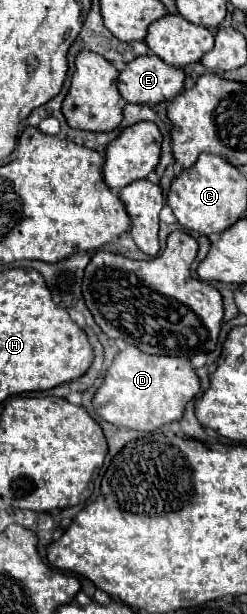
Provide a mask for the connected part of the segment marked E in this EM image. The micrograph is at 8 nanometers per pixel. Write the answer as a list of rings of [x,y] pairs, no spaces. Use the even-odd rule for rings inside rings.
[[[159,56],[135,58],[119,74],[121,98],[133,104],[159,104],[173,100],[185,90],[185,72],[165,64]]]

